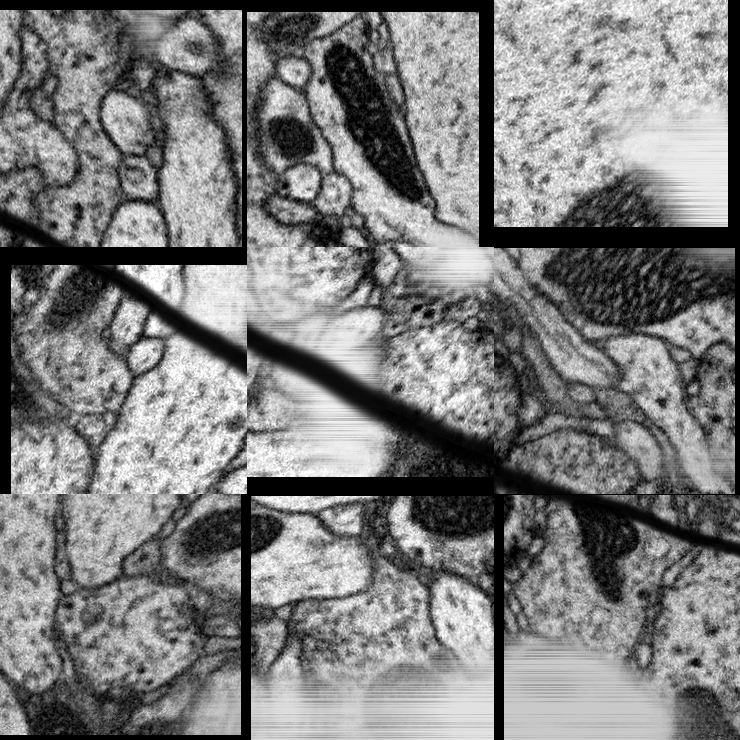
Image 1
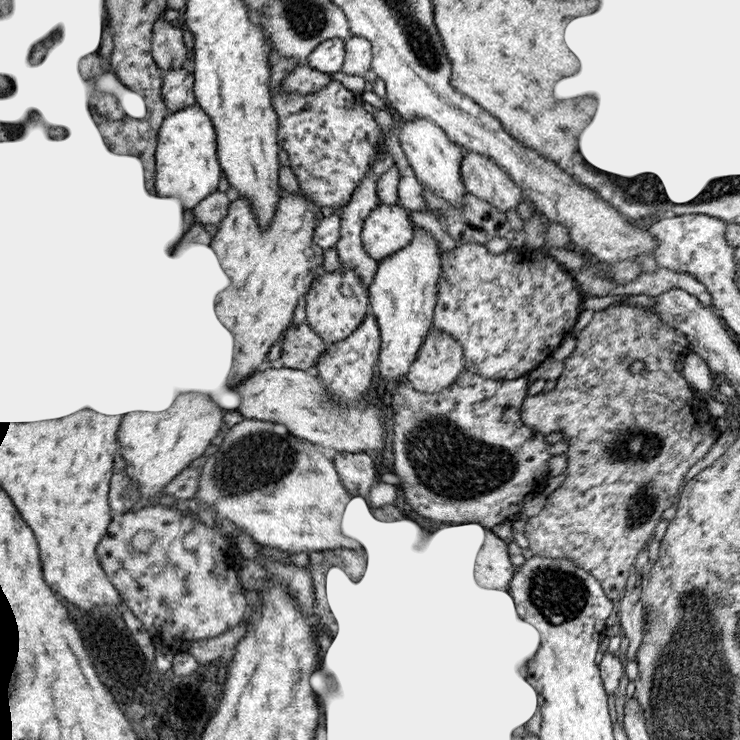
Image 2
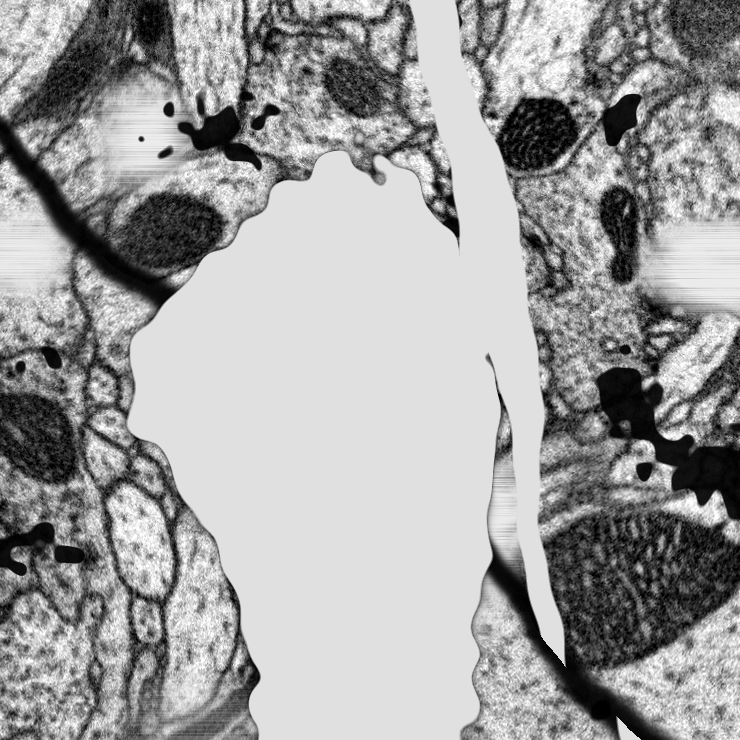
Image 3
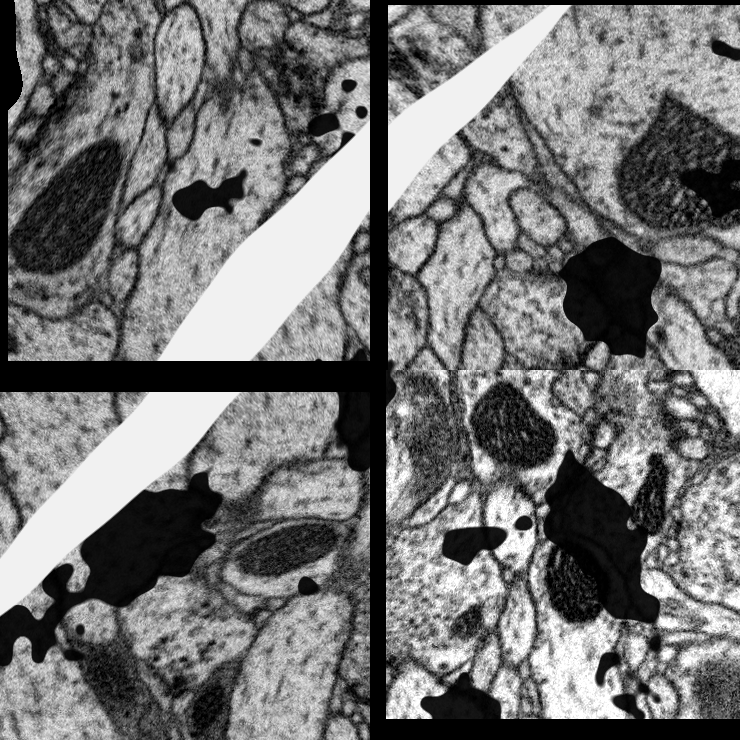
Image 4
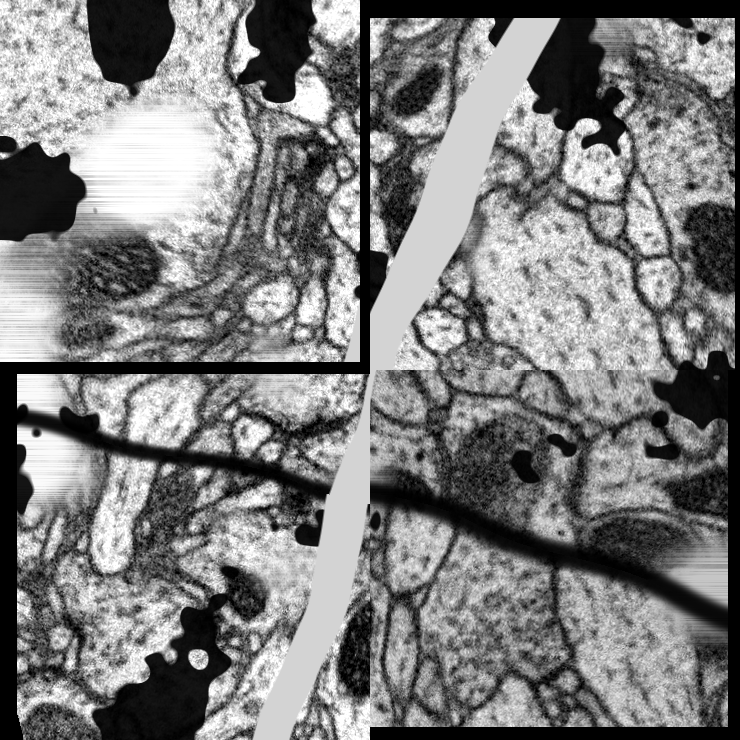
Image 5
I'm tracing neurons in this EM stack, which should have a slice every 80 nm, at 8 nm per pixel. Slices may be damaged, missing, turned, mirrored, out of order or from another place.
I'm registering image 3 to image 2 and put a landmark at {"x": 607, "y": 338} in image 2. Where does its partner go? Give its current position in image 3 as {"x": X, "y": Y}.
{"x": 581, "y": 375}

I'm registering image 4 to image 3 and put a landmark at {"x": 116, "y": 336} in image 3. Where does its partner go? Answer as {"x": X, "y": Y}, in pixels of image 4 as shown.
{"x": 140, "y": 320}

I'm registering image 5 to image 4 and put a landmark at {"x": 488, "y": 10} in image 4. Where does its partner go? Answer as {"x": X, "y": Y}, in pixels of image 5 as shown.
{"x": 242, "y": 111}

